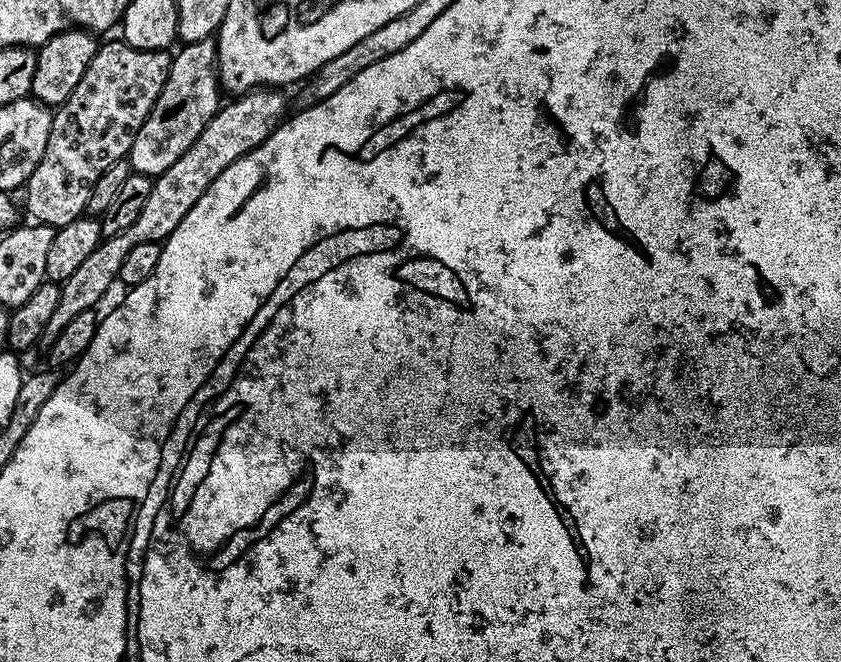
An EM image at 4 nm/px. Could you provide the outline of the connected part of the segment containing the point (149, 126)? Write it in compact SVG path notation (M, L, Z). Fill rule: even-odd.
M215 39L190 42L181 49L180 53L172 56L162 94L158 94L158 102L154 102L146 122L142 122L142 130L138 130L134 146L130 146L126 157L132 171L143 176L155 178L170 170L170 166L174 166L174 162L178 162L178 158L182 158L190 146L194 146L194 138L202 134L206 122L210 122L210 118L214 118L216 111L222 107Z

